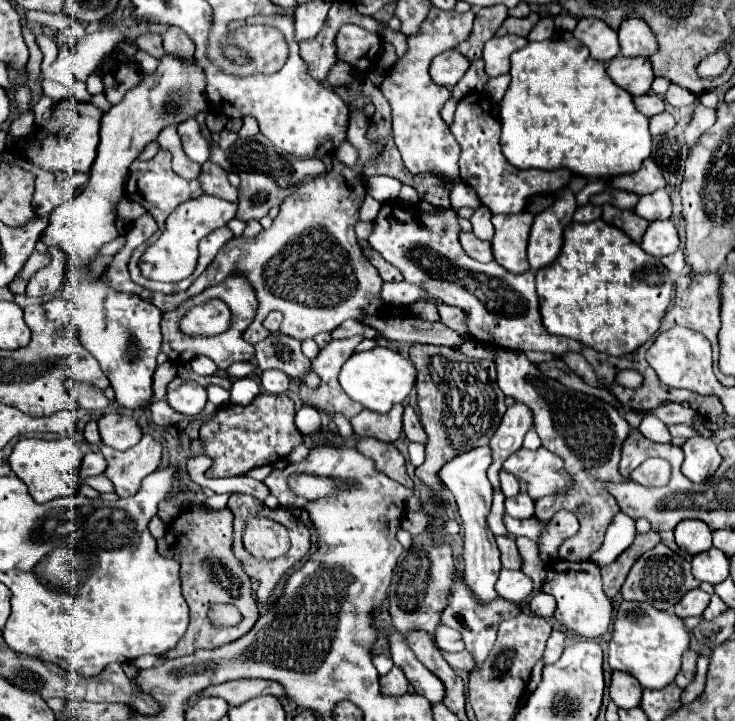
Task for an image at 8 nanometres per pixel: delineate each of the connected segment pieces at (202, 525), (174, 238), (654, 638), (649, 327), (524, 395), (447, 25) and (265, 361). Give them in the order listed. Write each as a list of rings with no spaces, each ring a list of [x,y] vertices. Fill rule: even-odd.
[[[193,502],[171,522],[165,538],[157,546],[161,556],[175,558],[181,564],[181,590],[191,612],[191,622],[187,632],[183,634],[179,644],[167,652],[165,660],[177,656],[189,656],[201,648],[211,650],[235,642],[241,636],[245,636],[259,620],[259,606],[251,598],[251,580],[241,570],[241,564],[231,552],[231,532],[233,532],[231,524],[233,516],[227,508],[221,512],[207,512],[199,508],[199,502]],[[213,602],[235,604],[243,614],[243,622],[237,628],[213,628],[207,618],[209,604]]]
[[[201,194],[199,198],[191,198],[183,204],[179,204],[167,218],[165,230],[159,236],[159,240],[155,244],[151,244],[145,250],[145,254],[141,256],[141,260],[139,260],[141,274],[149,280],[159,280],[159,282],[179,282],[179,280],[191,276],[197,266],[199,240],[205,238],[207,234],[211,234],[213,230],[225,226],[231,218],[235,218],[235,212],[237,212],[237,204],[217,198],[217,196],[209,196],[209,194]]]
[[[623,600],[615,612],[613,638],[609,640],[609,664],[613,670],[629,672],[643,688],[663,688],[679,672],[681,654],[689,648],[689,632],[683,620],[671,612],[657,610],[645,602]]]
[[[595,220],[589,224],[571,222],[565,230],[561,256],[555,260],[555,264],[537,270],[535,282],[539,312],[547,332],[573,338],[583,346],[595,348],[597,352],[605,352],[615,358],[635,352],[639,344],[645,344],[659,330],[661,320],[671,306],[673,294],[673,280],[667,268],[663,268],[661,260],[645,254],[641,246],[635,244],[627,234],[611,228],[611,224],[605,224],[603,220]]]
[[[499,348],[495,364],[497,364],[497,384],[503,390],[503,394],[511,396],[515,402],[521,402],[521,404],[531,408],[531,412],[533,412],[533,430],[539,434],[539,438],[543,442],[543,448],[547,448],[549,452],[557,454],[565,462],[567,474],[573,478],[573,484],[567,486],[563,492],[539,498],[535,516],[539,520],[549,520],[557,510],[573,512],[579,518],[581,528],[579,528],[579,532],[575,536],[567,538],[559,546],[559,558],[567,560],[567,562],[587,560],[587,558],[591,558],[593,552],[597,552],[601,548],[603,538],[605,538],[605,530],[607,530],[611,518],[619,512],[619,506],[615,504],[615,498],[607,492],[607,482],[623,482],[625,480],[621,476],[621,472],[619,472],[619,460],[621,460],[621,446],[629,438],[631,428],[629,428],[627,420],[611,404],[607,404],[607,402],[603,402],[599,398],[587,396],[583,392],[569,390],[561,382],[557,382],[555,378],[549,378],[549,384],[547,384],[547,378],[541,374],[541,370],[537,366],[533,366],[527,360],[527,356],[521,354],[521,352],[511,352],[511,350],[505,350],[505,348],[501,350]]]
[[[431,6],[427,20],[423,22],[423,28],[419,36],[407,38],[409,52],[397,62],[395,68],[391,68],[385,74],[383,84],[379,86],[387,102],[391,104],[391,116],[393,116],[393,134],[395,134],[395,146],[399,148],[405,168],[411,174],[431,172],[443,180],[443,186],[451,190],[455,184],[461,182],[459,178],[459,144],[449,132],[449,126],[441,118],[441,108],[451,96],[449,88],[443,88],[435,84],[429,78],[429,64],[431,60],[441,54],[443,50],[453,50],[461,42],[467,40],[471,34],[475,12],[469,10],[465,14],[459,14],[455,10],[443,12],[435,6]]]
[[[275,332],[255,344],[255,362],[261,372],[277,368],[291,378],[301,378],[309,372],[309,358],[301,352],[301,342]]]

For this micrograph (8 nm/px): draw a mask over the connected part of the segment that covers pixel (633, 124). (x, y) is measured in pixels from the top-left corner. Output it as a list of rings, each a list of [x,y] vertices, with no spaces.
[[[555,30],[549,40],[529,42],[511,56],[511,84],[501,100],[499,122],[503,126],[501,150],[515,168],[557,170],[567,168],[573,174],[591,180],[611,180],[639,170],[639,164],[651,154],[651,134],[647,116],[633,106],[633,96],[615,86],[605,72],[605,62],[591,60],[587,48],[567,30]]]

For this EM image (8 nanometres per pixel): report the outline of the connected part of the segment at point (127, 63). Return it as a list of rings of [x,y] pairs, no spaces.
[[[115,52],[103,56],[99,66],[95,68],[95,74],[101,76],[105,86],[103,94],[111,102],[111,106],[119,104],[125,92],[143,80],[141,66],[135,60],[117,60]]]

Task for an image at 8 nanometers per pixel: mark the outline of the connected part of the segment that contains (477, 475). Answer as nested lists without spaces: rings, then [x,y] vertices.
[[[481,446],[481,448],[473,448],[471,452],[465,452],[463,456],[455,456],[455,460],[451,460],[449,464],[443,466],[443,470],[439,472],[441,480],[445,482],[445,486],[453,492],[457,506],[459,506],[459,514],[463,520],[463,530],[465,530],[465,546],[463,546],[463,558],[465,558],[465,584],[471,588],[473,596],[479,602],[487,602],[497,598],[495,592],[495,580],[497,574],[491,572],[499,572],[501,564],[499,564],[499,550],[495,544],[495,536],[493,532],[487,528],[485,524],[485,516],[491,510],[491,500],[493,500],[493,488],[487,480],[487,468],[491,466],[493,458],[491,458],[491,448],[489,446]]]

